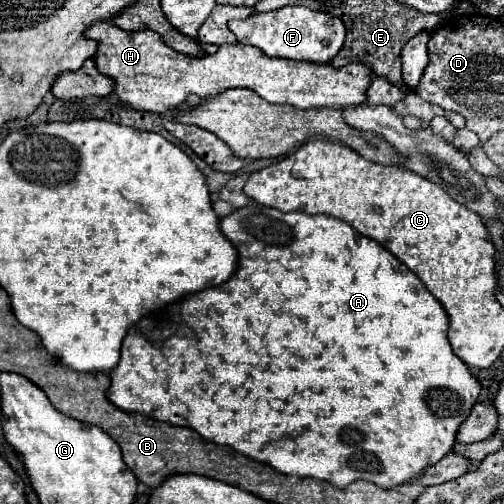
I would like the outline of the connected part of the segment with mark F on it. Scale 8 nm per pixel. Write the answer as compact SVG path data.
M304 6L280 8L276 12L252 14L248 20L234 20L228 24L230 32L240 44L252 44L264 50L268 56L306 60L316 64L328 64L344 46L346 28L340 18L334 18L326 12L314 12Z

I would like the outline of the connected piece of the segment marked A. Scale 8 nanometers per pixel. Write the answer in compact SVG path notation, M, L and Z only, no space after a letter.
M248 204L240 210L234 210L230 216L224 216L220 220L220 228L222 232L226 234L226 238L238 248L238 254L240 254L240 266L236 270L236 274L220 284L220 286L214 286L214 288L208 288L208 290L202 290L198 294L192 294L188 298L184 298L180 304L174 304L172 310L170 310L170 322L166 324L160 324L160 322L152 322L152 320L144 320L140 322L140 326L134 326L128 336L124 338L124 344L122 344L122 358L118 362L118 366L110 372L110 378L112 378L112 386L108 388L106 396L108 400L118 406L120 410L124 412L138 412L138 414L144 414L148 418L156 418L156 420L162 420L162 422L168 422L172 426L188 426L192 430L196 430L202 438L206 438L208 442L216 442L216 444L224 444L224 446L232 446L234 450L238 450L240 454L246 454L250 458L256 458L258 462L264 462L264 464L270 464L274 470L282 472L282 474L296 474L296 476L310 476L310 478L316 478L316 480L326 480L326 482L332 482L334 486L338 488L346 488L348 484L356 482L356 480L368 480L368 482L374 482L376 486L380 488L398 488L402 484L408 484L412 480L416 480L418 476L424 474L426 468L434 466L438 460L442 460L446 454L452 452L454 444L456 444L456 434L458 434L458 428L460 424L468 418L472 406L476 404L478 396L480 396L480 382L470 374L468 366L464 362L460 362L460 358L456 358L456 354L452 354L452 346L448 342L448 314L446 310L440 306L440 302L428 292L424 290L424 284L418 280L418 276L414 272L410 272L394 254L390 254L382 244L370 240L370 238L364 238L360 236L350 224L344 224L342 220L338 218L328 218L324 214L316 214L316 216L310 216L306 212L280 212L276 208L266 208L262 204Z

